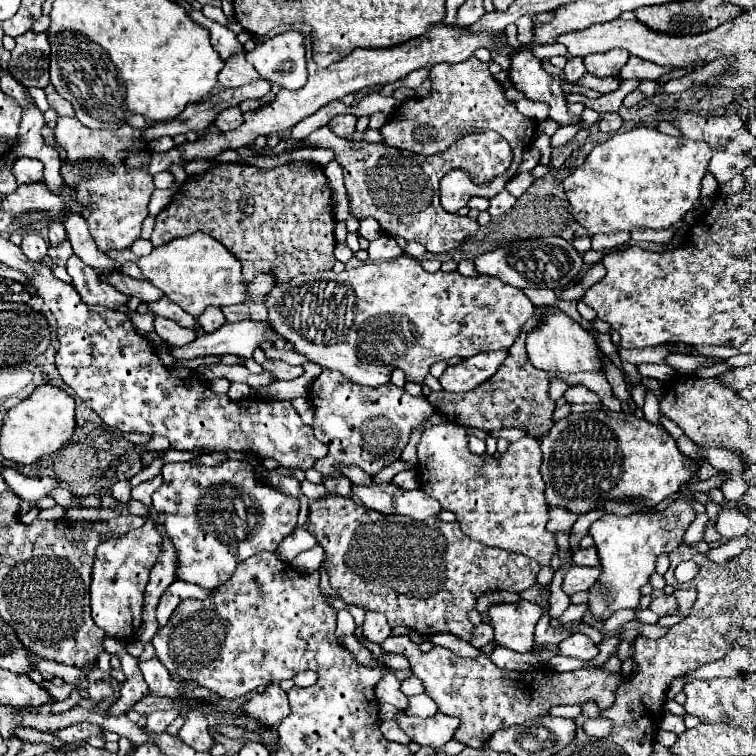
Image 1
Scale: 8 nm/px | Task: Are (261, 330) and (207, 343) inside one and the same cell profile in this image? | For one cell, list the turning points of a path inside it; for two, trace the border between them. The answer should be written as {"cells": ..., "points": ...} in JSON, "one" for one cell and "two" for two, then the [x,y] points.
{"cells":"one","points":[[216,340]]}

